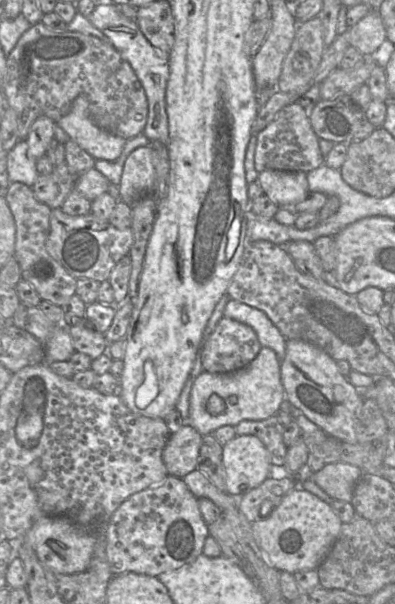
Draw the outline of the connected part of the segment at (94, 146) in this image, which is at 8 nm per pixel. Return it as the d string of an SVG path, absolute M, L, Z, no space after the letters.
M80 94L74 99L69 112L56 123L95 160L116 160L126 139L95 125L89 117L88 107L87 96Z

